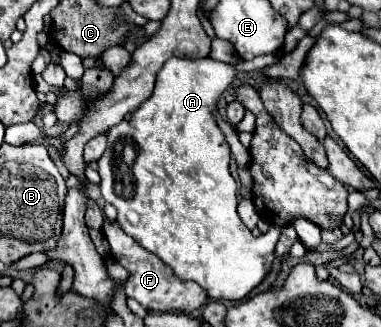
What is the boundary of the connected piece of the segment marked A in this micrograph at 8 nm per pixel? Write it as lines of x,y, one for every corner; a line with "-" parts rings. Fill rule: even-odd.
169,58
169,62
157,74
151,98
145,100
129,120
123,120
107,132
107,150
97,160
97,170
101,174
101,196
105,202
115,206
117,222
123,226
123,230
137,238
145,250
157,254
167,266
171,266
179,280
193,280
207,292
209,298
223,298
231,302
243,300
265,280
275,260
275,244
281,234
281,228
271,226
265,236
253,236
237,214
237,184
229,172
231,150
213,118
213,108
219,96
233,82
237,72
245,72
243,62
225,64
213,58
-
127,154
137,156
133,164
127,166
127,174
121,172
123,176
131,176
131,184
123,186
123,182
117,182
115,170
125,168
123,156

